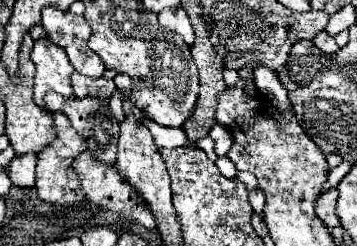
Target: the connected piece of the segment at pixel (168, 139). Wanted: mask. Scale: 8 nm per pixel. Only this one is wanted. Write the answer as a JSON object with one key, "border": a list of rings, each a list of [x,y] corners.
{"border":[[[152,121],[152,127],[148,127],[150,133],[154,135],[154,141],[158,147],[182,147],[182,145],[192,145],[182,129],[166,129],[166,127],[158,127]]]}

